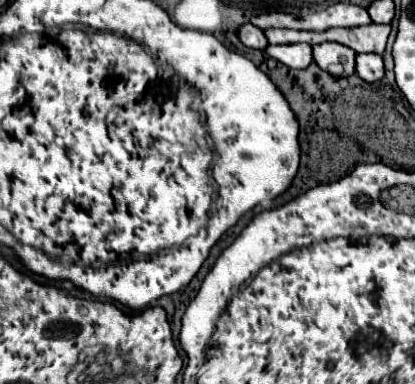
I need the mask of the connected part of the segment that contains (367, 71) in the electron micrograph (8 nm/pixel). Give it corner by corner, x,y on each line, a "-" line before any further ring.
367,53
367,55
357,55
357,75
367,81
367,83
375,83
381,81
385,75
383,69
383,59
375,53

